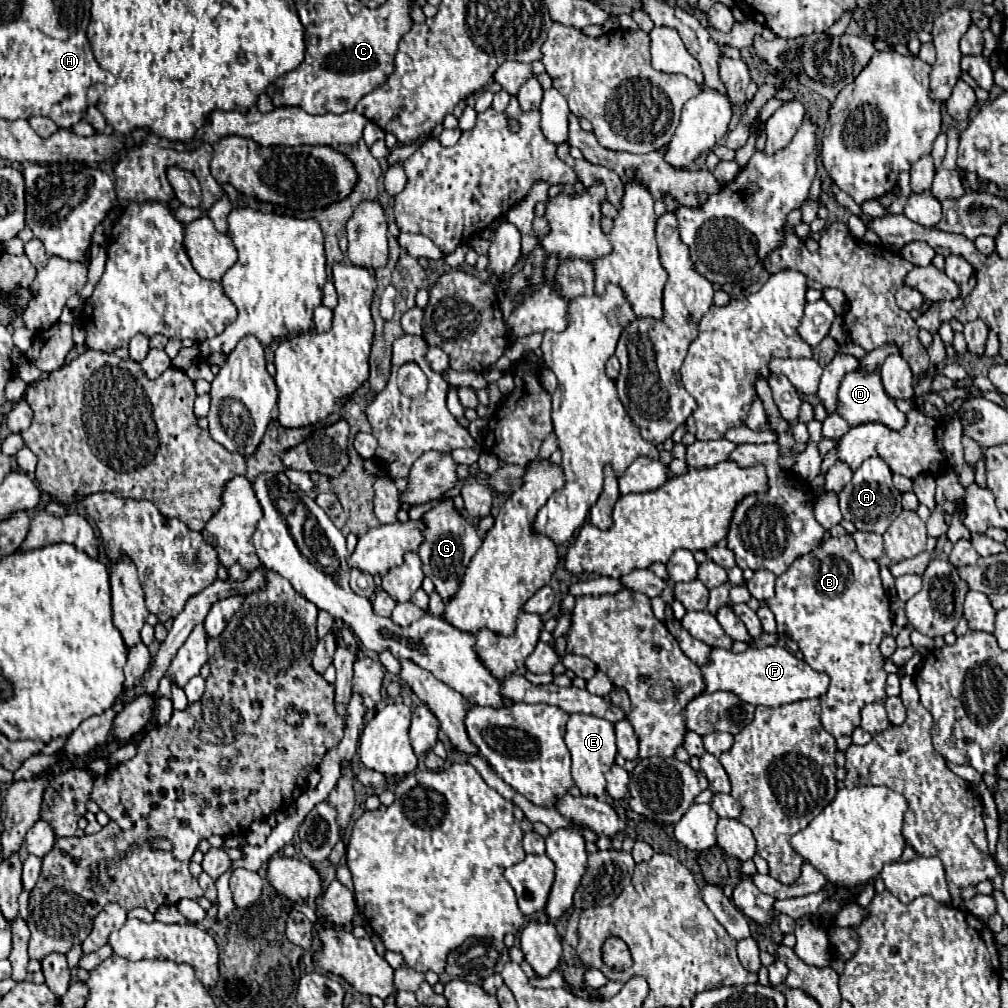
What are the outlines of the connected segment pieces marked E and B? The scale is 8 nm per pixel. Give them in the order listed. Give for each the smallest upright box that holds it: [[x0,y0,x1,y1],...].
[[566,714,616,796],[766,534,892,738]]

